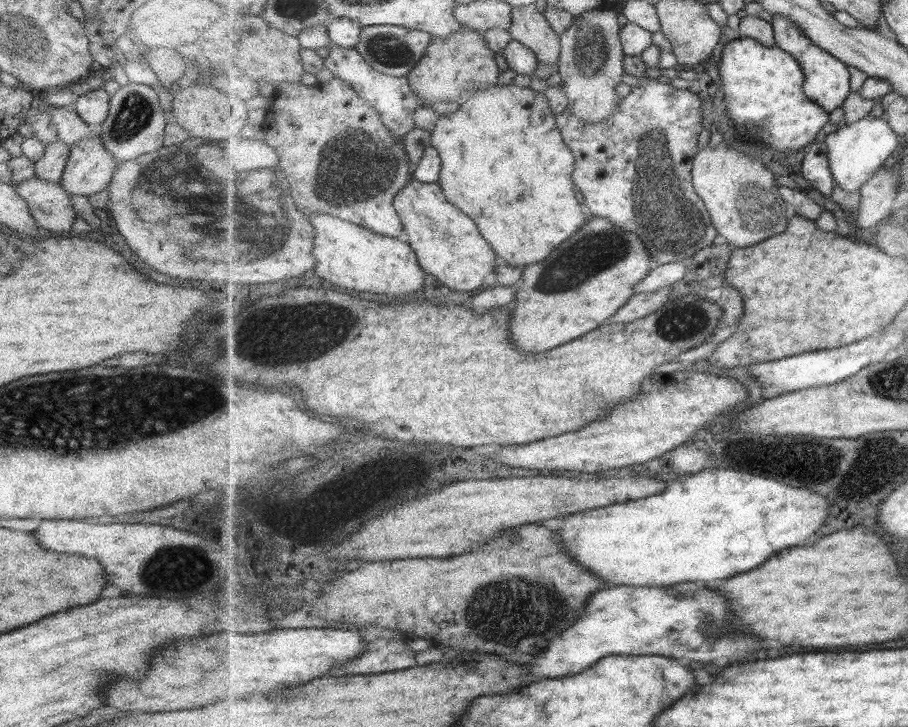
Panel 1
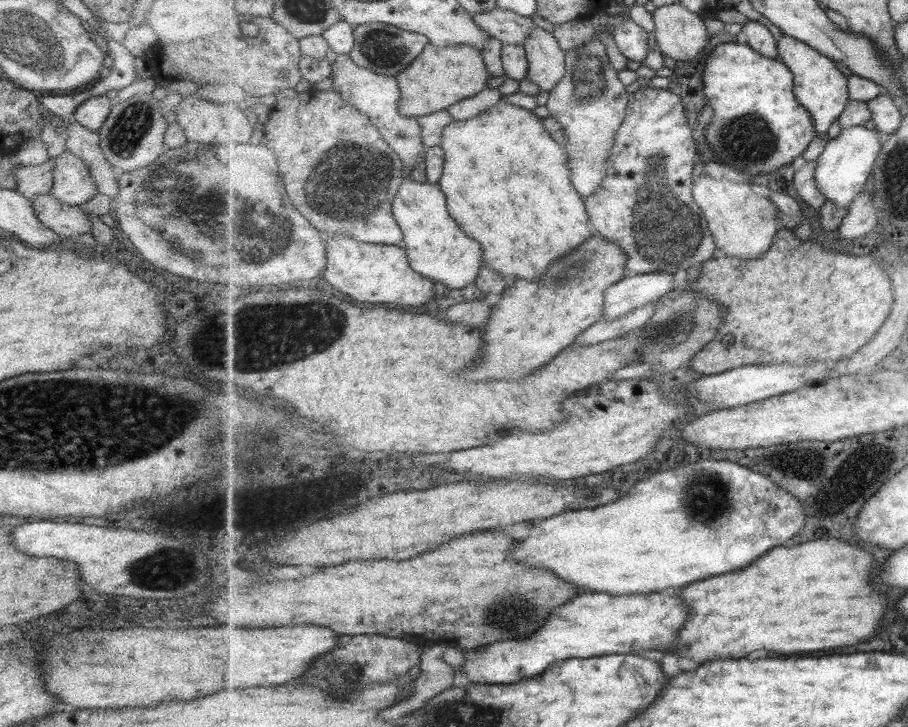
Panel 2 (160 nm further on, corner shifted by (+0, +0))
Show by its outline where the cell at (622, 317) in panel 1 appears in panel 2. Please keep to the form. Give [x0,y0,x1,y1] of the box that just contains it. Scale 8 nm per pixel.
[576,303,657,346]

